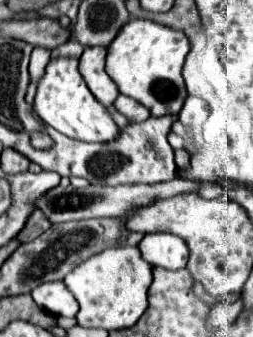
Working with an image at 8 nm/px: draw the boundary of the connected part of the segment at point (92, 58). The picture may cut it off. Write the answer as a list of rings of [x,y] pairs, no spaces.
[[[92,46],[92,48],[86,48],[84,54],[80,56],[78,70],[80,70],[86,86],[90,88],[90,92],[104,106],[112,106],[120,92],[118,92],[118,86],[112,82],[112,78],[106,74],[104,62],[106,62],[106,48]]]

